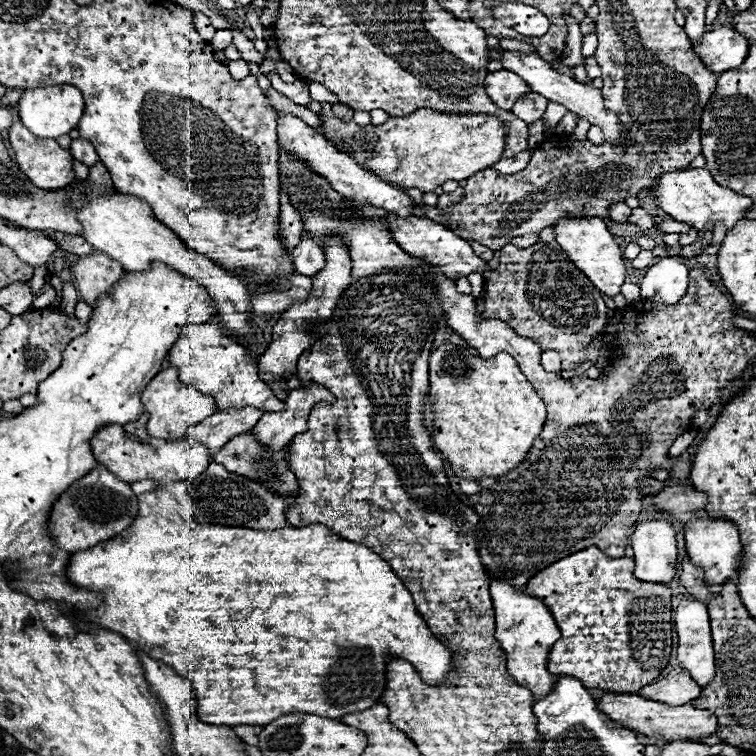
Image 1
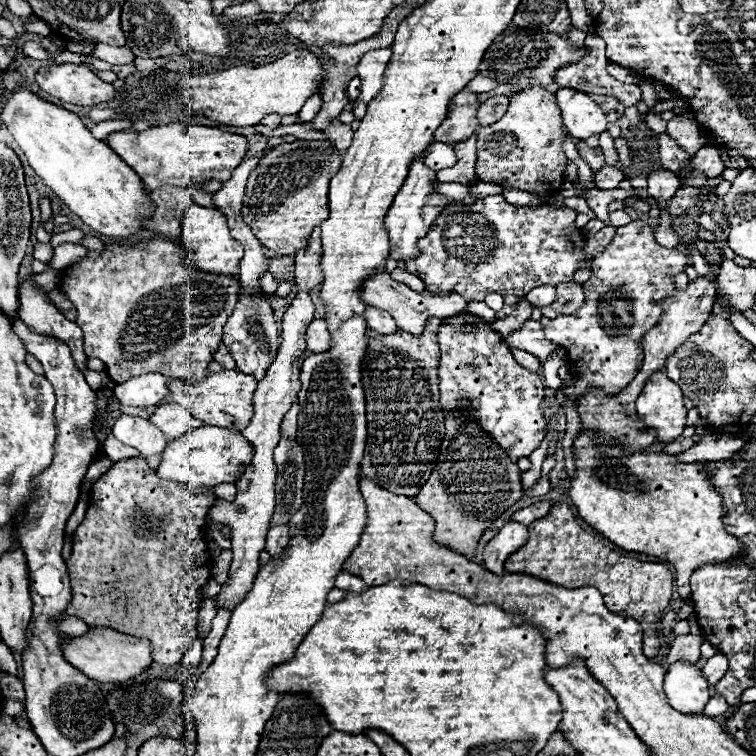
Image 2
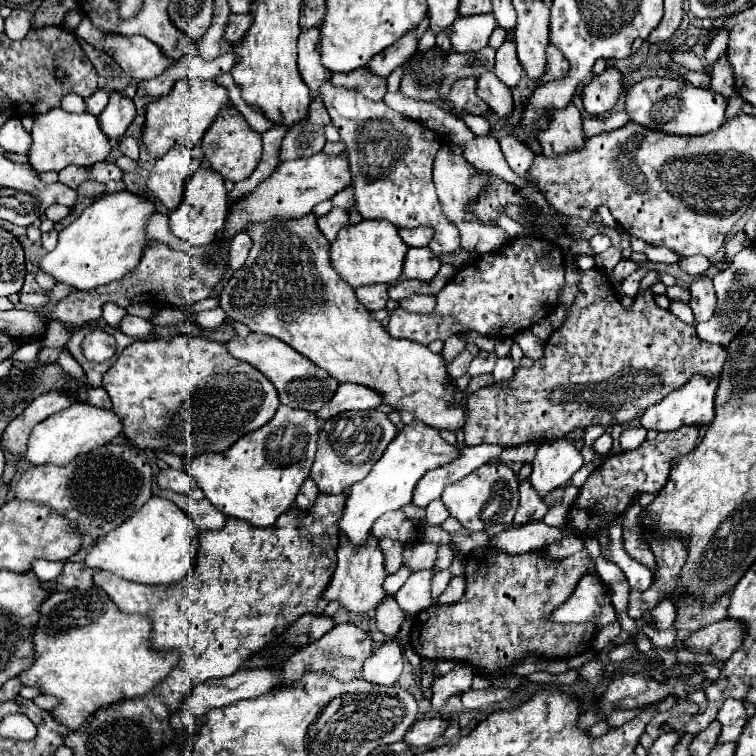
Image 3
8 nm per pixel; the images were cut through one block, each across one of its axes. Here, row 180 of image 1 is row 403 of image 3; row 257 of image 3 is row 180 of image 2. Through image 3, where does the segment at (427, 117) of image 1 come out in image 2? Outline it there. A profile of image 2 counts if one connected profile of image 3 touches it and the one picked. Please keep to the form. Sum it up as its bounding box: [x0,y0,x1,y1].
[242,140,340,256]

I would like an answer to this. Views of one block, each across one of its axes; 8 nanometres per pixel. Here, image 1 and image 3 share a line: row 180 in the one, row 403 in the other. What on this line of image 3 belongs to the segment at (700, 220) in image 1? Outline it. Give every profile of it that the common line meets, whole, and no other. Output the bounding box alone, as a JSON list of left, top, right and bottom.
[640,376,718,432]

